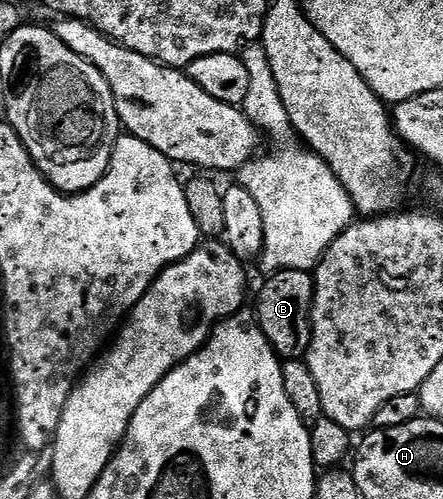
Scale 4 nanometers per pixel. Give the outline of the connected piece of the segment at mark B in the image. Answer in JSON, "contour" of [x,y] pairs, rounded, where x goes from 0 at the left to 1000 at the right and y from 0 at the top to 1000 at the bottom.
{"contour":[[[641,541],[621,545],[582,593],[578,639],[637,721],[677,721],[700,691],[700,621],[709,615],[709,557],[700,545]]]}

